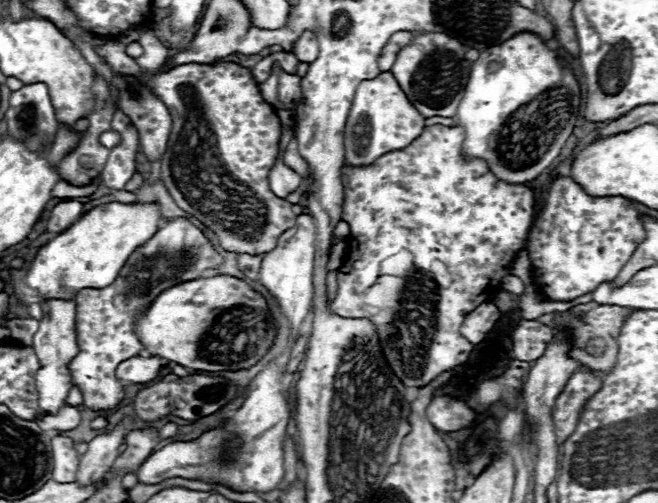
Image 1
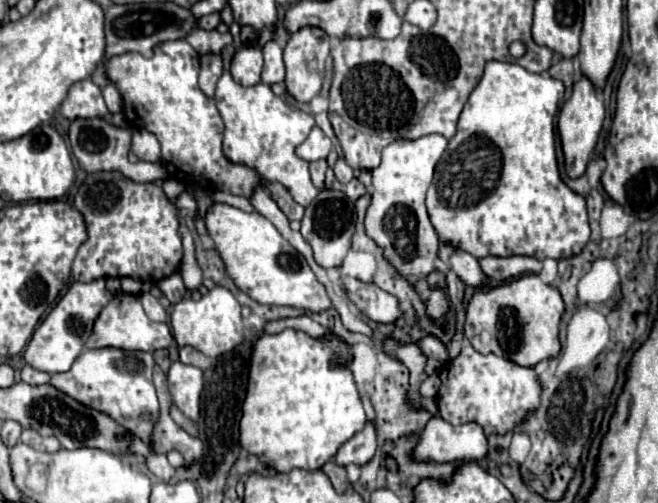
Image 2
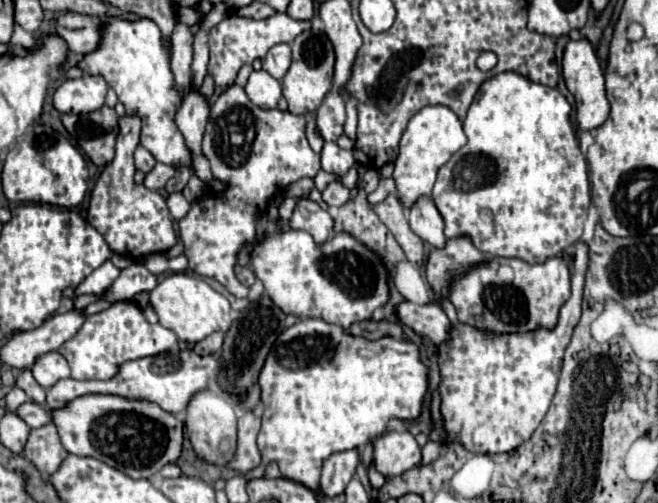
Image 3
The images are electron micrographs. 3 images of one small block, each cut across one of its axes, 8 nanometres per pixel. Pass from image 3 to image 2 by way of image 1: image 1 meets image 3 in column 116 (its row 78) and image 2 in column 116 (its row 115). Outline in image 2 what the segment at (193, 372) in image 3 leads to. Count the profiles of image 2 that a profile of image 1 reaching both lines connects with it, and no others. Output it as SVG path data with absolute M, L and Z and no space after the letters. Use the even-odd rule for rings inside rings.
M118 348L84 350L72 368L64 374L54 374L50 384L70 398L116 418L116 422L132 430L146 446L152 446L154 426L160 416L160 402L152 382L154 366L156 362L150 352L126 352Z

